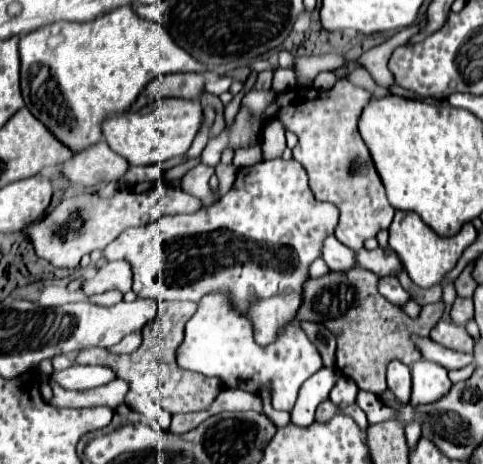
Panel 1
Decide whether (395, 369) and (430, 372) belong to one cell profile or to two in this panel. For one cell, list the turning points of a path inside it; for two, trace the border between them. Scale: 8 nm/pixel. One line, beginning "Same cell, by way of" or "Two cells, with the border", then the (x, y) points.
Two cells, with the border (409, 404), (412, 390), (410, 367)

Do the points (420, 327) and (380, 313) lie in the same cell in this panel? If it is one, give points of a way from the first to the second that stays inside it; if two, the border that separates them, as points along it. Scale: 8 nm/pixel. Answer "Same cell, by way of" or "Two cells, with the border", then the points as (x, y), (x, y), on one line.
Same cell, by way of (400, 317)

